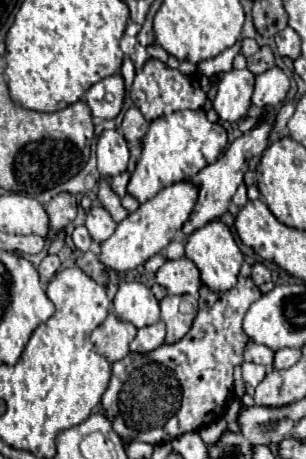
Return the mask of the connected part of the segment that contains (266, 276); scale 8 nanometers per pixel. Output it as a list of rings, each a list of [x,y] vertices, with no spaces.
[[[254,264],[252,266],[252,280],[254,280],[256,286],[260,286],[264,282],[270,282],[270,270],[264,264]]]

